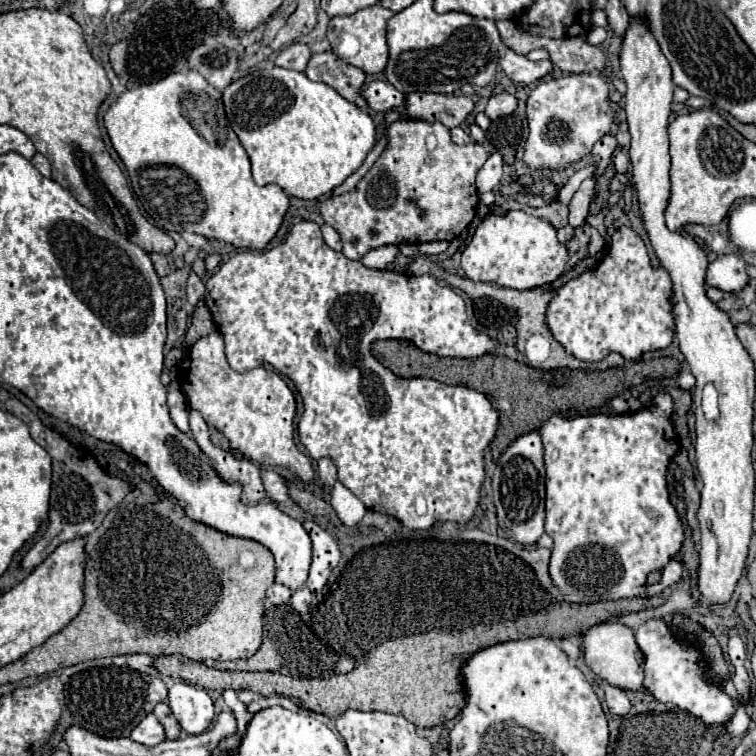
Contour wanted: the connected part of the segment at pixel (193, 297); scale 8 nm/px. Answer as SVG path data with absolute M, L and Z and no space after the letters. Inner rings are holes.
M190 270L190 276L188 276L188 300L190 300L190 304L196 304L202 296L204 296L204 282L200 280L200 276L194 270Z

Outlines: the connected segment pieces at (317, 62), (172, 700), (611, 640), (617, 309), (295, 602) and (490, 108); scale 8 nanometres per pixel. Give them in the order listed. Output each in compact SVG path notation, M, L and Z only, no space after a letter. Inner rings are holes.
M332 52L312 54L304 74L314 82L324 82L332 86L340 96L366 110L366 102L358 96L358 90L364 84L366 74L360 68L342 62L336 54Z
M174 682L170 686L166 704L170 706L182 732L190 736L204 734L216 720L214 702L208 692L186 682Z
M608 620L602 624L592 626L582 634L582 648L584 648L584 662L592 668L594 674L608 680L610 684L622 690L640 690L642 688L642 652L634 640L634 630L622 622Z
M622 226L614 232L606 256L598 262L598 266L568 284L564 284L552 298L548 306L548 328L552 336L566 348L568 354L576 356L584 362L598 362L606 358L610 352L620 352L624 358L638 358L644 352L662 350L672 344L674 338L674 320L672 320L672 308L668 302L668 296L672 292L670 276L662 268L652 268L648 250L642 242L642 238Z
M306 586L300 588L300 590L294 590L290 602L292 602L292 608L294 608L294 610L298 610L300 614L304 614L304 612L308 612L308 608L310 608L312 592L310 592Z
M496 94L496 96L492 96L488 100L484 112L486 112L486 116L490 120L498 120L502 116L512 114L514 108L516 108L516 104L518 104L518 100L514 96L510 96L510 94Z

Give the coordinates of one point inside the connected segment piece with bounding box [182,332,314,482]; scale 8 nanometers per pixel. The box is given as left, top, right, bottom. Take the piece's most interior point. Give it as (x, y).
(255, 410)

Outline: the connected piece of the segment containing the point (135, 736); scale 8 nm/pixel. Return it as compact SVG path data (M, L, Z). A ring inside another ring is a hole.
M148 714L134 730L132 730L132 740L146 744L146 746L154 746L158 742L162 742L164 736L164 728L160 726L160 722L154 718L154 714Z

